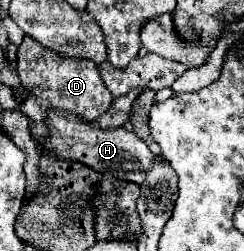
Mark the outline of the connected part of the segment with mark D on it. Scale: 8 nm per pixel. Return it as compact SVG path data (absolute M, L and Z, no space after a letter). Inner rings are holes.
M24 37L22 45L18 47L18 77L22 87L28 91L28 119L30 121L44 121L48 111L68 111L74 113L78 119L92 121L98 119L110 105L112 95L104 87L98 65L90 59L76 59L64 57L40 43L32 37Z

